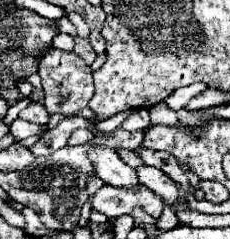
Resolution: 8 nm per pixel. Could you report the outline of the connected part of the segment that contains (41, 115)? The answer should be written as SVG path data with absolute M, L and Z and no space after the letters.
M31 102L21 114L19 114L19 118L23 118L23 120L27 120L27 122L33 122L33 124L39 124L39 126L45 126L47 122L49 122L49 112L45 110L45 106L41 106L41 104L37 104L37 102Z

